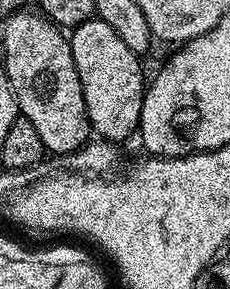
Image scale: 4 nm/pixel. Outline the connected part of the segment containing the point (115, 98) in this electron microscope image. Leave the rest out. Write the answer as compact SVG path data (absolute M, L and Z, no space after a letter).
M100 18L86 20L71 31L70 41L74 52L74 68L82 80L82 96L86 100L88 125L93 135L103 141L121 144L135 135L140 128L142 100L146 89L146 74L140 67L141 59Z

